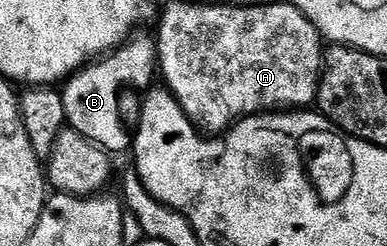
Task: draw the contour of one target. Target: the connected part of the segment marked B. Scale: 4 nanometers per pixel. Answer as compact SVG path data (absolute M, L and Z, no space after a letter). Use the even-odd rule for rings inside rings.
M135 35L119 48L87 64L60 88L67 125L111 154L129 153L132 148L132 132L126 129L126 124L122 121L122 91L125 88L149 89L155 83L159 71L155 37L142 35Z

